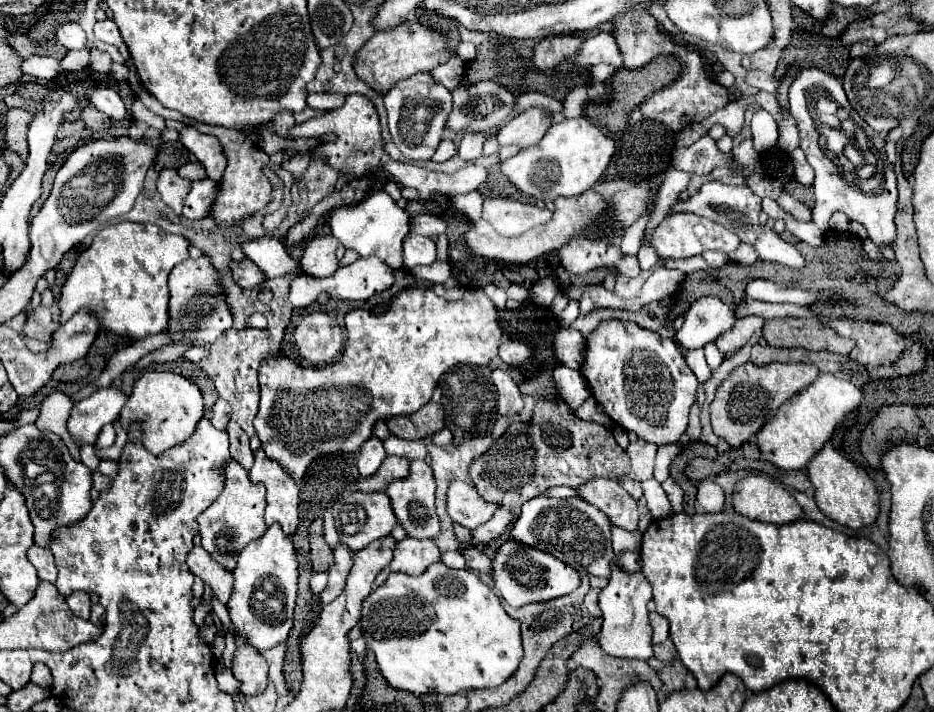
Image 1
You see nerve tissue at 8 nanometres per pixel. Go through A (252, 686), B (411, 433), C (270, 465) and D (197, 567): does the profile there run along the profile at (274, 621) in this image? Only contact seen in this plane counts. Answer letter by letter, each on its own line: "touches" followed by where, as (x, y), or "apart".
A: touches (247, 640)
B: apart
C: touches (281, 528)
D: touches (232, 585)

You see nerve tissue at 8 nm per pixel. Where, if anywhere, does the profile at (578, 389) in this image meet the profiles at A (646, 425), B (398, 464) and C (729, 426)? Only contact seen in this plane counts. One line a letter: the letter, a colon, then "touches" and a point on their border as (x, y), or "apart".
A: touches (586, 382)
B: apart
C: apart

